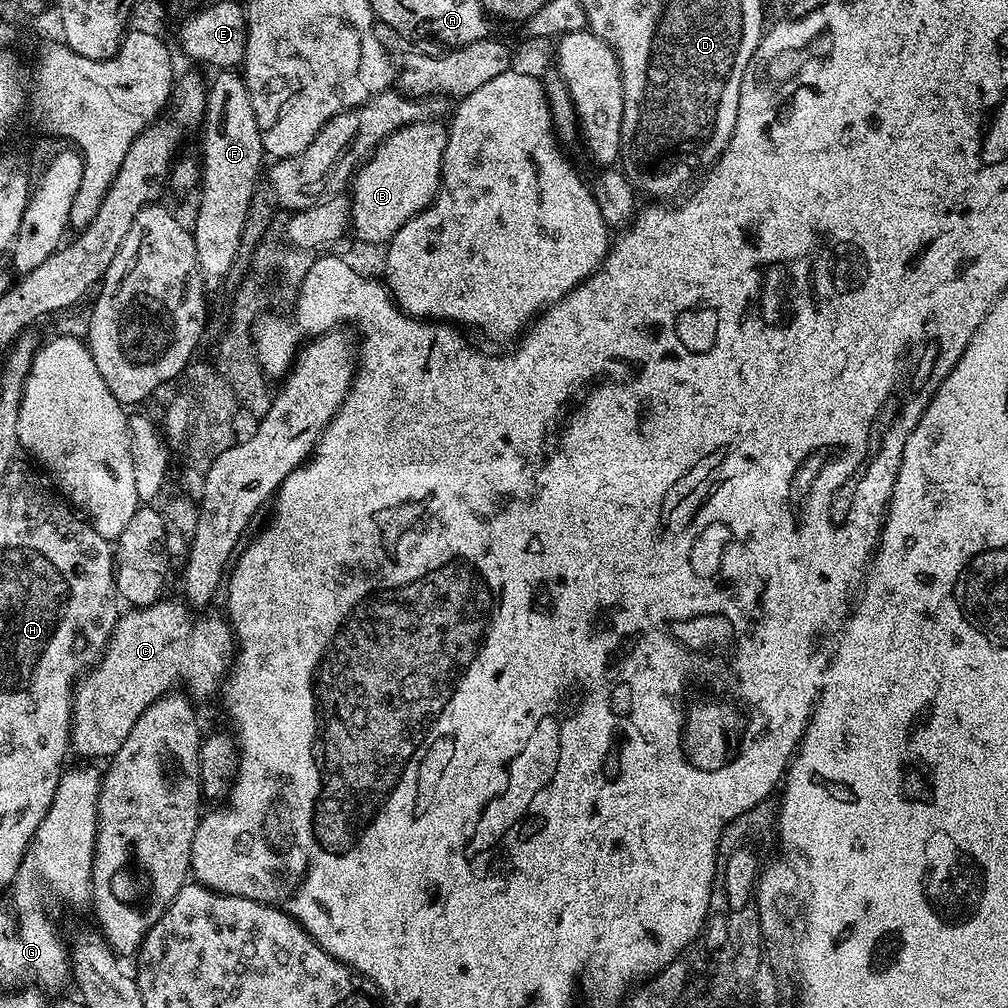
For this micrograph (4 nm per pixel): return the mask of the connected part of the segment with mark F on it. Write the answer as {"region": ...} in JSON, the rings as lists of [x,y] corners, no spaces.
{"region":[[[220,70],[213,76],[216,77],[207,85],[204,123],[198,132],[200,205],[196,208],[196,221],[190,224],[196,247],[196,270],[201,284],[208,290],[218,287],[227,278],[240,252],[244,223],[252,208],[252,195],[256,192],[256,179],[262,176],[260,163],[266,160],[243,75],[232,70]]]}

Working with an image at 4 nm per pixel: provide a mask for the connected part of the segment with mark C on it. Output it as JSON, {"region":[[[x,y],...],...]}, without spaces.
{"region":[[[161,598],[144,607],[133,607],[117,619],[112,637],[99,660],[77,679],[72,689],[72,739],[71,747],[84,756],[110,758],[126,742],[126,734],[134,730],[134,722],[142,718],[142,710],[160,696],[182,685],[183,691],[193,701],[208,700],[219,693],[234,655],[234,637],[227,619],[192,621],[193,613],[184,602],[175,604]]]}

